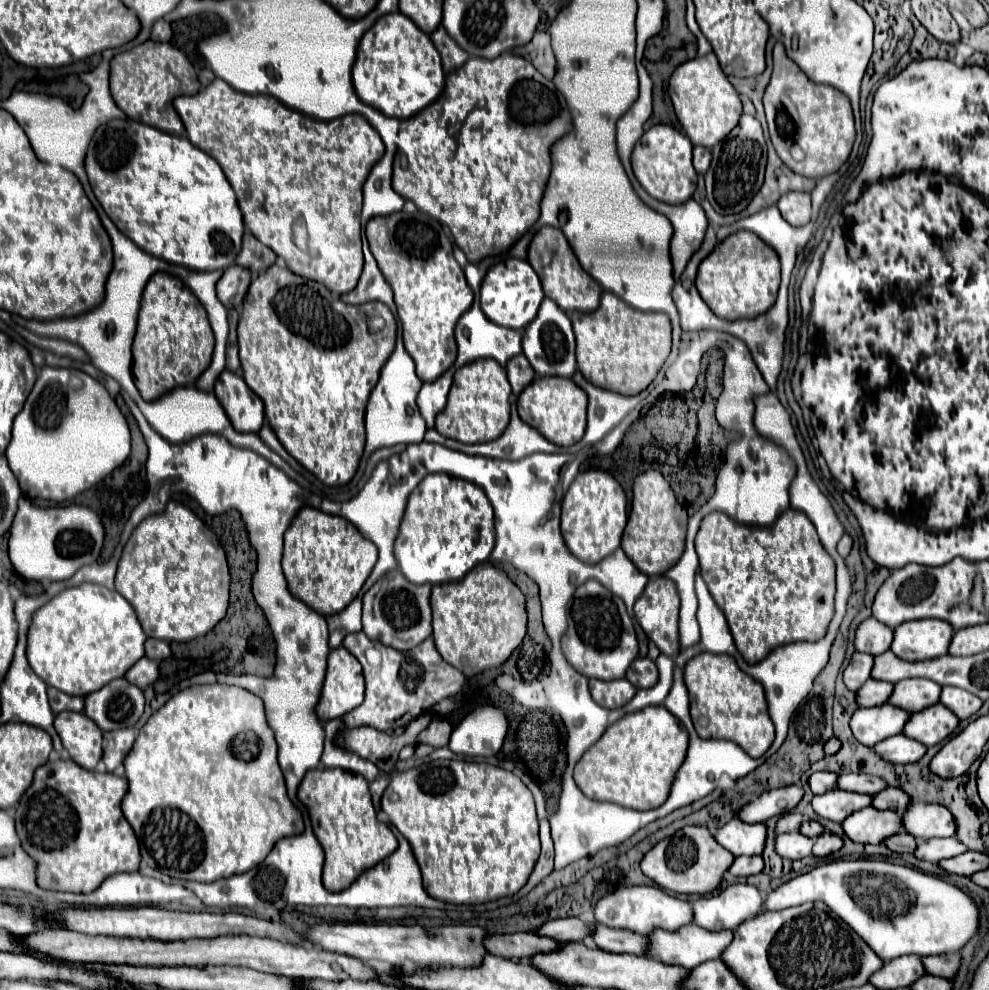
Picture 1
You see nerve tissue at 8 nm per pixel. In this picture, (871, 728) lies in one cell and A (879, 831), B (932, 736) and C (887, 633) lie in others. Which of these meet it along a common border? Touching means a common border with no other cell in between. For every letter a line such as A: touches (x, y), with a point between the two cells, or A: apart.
A: apart
B: touches (906, 723)
C: apart

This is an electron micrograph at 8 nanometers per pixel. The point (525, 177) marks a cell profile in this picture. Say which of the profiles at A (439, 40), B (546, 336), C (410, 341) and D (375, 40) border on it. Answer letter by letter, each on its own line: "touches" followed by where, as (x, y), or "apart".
A: touches (458, 67)
B: apart
C: touches (440, 222)
D: touches (430, 103)

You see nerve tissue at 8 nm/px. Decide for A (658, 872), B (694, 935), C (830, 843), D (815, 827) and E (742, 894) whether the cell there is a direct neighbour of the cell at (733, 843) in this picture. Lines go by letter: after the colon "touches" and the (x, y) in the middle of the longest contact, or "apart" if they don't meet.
A: touches (724, 847)
B: apart
C: apart
D: apart
E: apart

